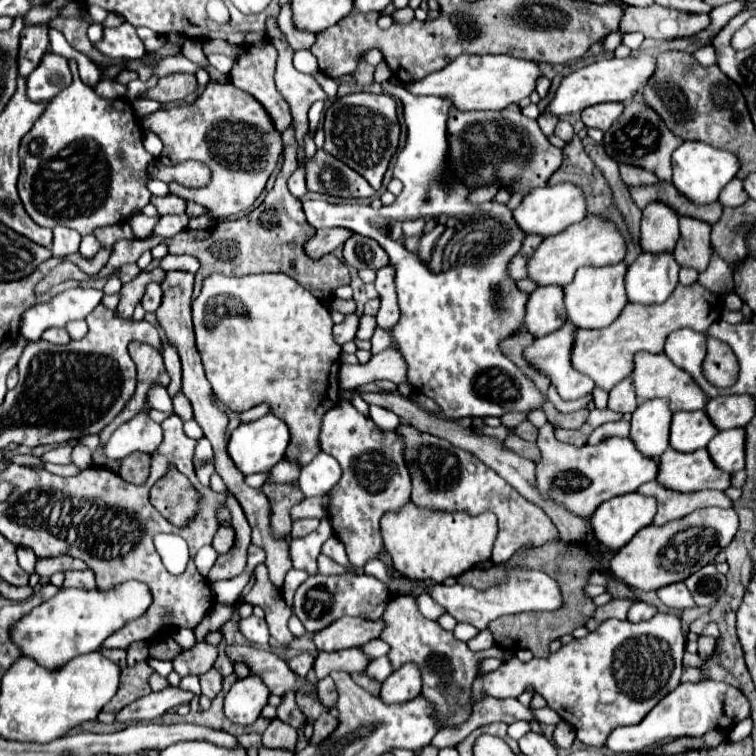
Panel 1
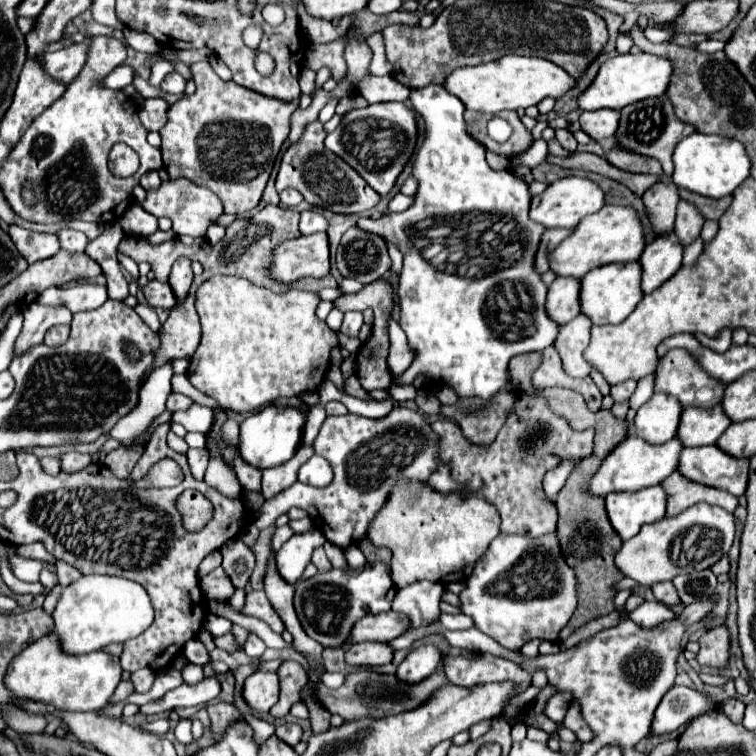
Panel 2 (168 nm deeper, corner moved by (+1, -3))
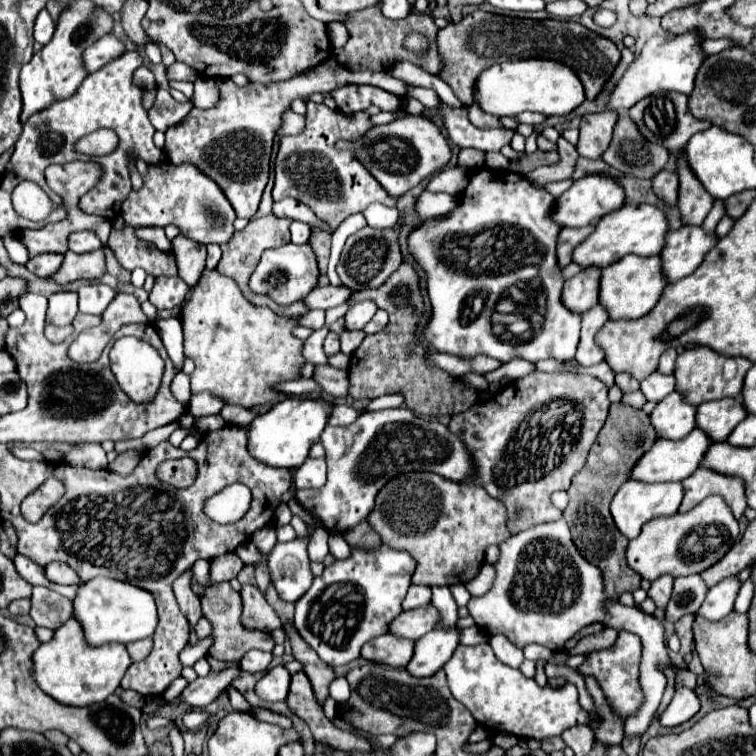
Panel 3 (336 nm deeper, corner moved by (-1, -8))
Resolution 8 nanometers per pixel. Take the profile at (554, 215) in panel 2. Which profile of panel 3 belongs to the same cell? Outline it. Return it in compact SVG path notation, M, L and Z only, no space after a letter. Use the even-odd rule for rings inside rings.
M584 176L580 180L576 180L554 204L552 210L552 220L556 220L556 224L560 224L562 228L582 228L588 226L596 220L600 220L602 216L618 210L624 204L624 190L616 184L614 178L606 178L606 176Z

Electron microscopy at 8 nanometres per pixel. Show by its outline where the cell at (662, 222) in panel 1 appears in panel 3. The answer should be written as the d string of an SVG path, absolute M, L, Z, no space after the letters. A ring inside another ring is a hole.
M662 170L652 178L652 190L666 206L674 208L678 198L678 174L674 170Z

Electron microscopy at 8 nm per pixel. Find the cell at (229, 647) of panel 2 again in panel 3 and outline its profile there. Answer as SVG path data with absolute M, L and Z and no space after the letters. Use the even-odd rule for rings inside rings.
M230 582L214 584L210 592L204 592L204 596L202 596L202 614L214 626L214 630L212 630L214 644L208 650L214 658L224 660L224 662L238 662L252 648L258 648L258 650L264 650L264 652L272 652L272 648L274 648L272 636L264 634L264 632L258 632L258 630L242 628L240 612L242 612L242 600L240 600L240 594L230 586Z

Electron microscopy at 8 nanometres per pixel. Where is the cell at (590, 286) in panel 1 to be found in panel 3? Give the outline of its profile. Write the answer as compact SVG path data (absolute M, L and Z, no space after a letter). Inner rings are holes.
M624 256L616 264L602 270L600 276L600 304L604 304L612 320L638 320L646 316L658 302L666 280L660 272L660 256Z

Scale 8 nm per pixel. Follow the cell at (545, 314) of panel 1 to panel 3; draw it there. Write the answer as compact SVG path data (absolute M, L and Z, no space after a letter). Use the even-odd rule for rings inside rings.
M586 268L584 272L578 272L574 278L564 282L562 290L562 304L570 312L588 312L588 308L598 304L598 282L600 282L600 270L598 268Z

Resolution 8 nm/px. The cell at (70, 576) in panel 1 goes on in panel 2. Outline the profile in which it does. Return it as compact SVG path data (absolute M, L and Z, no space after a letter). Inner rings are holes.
M56 561L56 575L58 575L60 587L66 587L66 585L70 585L82 577L82 573L78 569L70 567L66 561Z

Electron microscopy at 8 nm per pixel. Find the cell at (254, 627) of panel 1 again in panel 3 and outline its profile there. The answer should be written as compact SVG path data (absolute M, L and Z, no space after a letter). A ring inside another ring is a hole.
M248 650L244 654L244 658L240 660L240 666L242 670L246 672L266 672L268 666L270 666L270 660L272 660L272 654L270 652L262 652L262 650Z

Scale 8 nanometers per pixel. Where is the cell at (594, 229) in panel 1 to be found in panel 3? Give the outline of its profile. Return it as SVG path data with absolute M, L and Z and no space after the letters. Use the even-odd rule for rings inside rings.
M638 204L638 206L622 206L614 210L612 214L606 214L596 222L594 232L574 248L572 262L580 268L606 268L608 264L614 264L616 260L636 254L636 256L656 256L660 254L664 246L664 236L668 232L666 216L660 208L650 204Z

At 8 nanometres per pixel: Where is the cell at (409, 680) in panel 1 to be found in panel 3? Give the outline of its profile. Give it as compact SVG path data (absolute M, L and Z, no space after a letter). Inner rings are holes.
M458 628L432 630L414 642L414 656L406 670L410 676L432 676L452 656L458 646Z

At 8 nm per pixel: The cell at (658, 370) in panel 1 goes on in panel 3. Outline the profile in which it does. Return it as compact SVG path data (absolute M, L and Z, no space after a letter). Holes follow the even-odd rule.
M696 346L696 348L688 348L682 354L678 354L676 358L676 368L674 368L674 378L676 378L676 392L680 392L684 396L684 402L692 404L692 406L700 406L702 402L710 402L710 400L720 400L720 398L736 398L742 390L742 382L744 382L744 374L748 372L748 368L754 364L752 360L744 360L742 356L736 358L736 376L730 380L724 380L724 364L726 364L726 356L716 354L714 350L710 350L708 346Z

